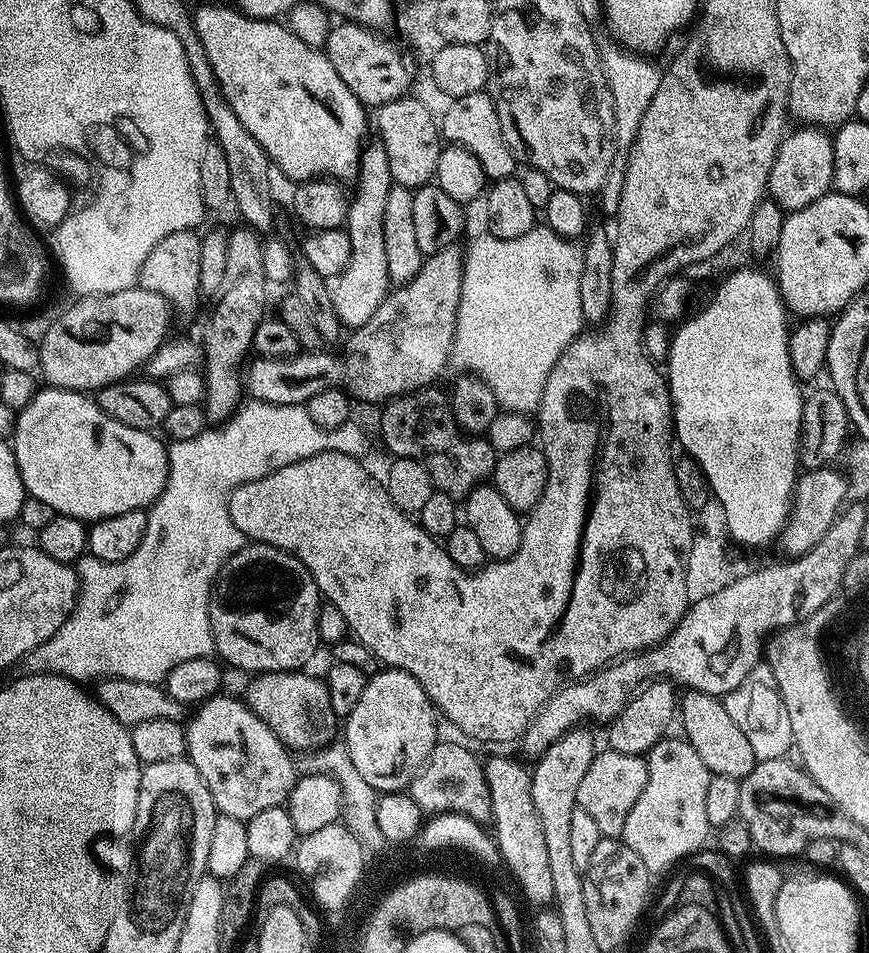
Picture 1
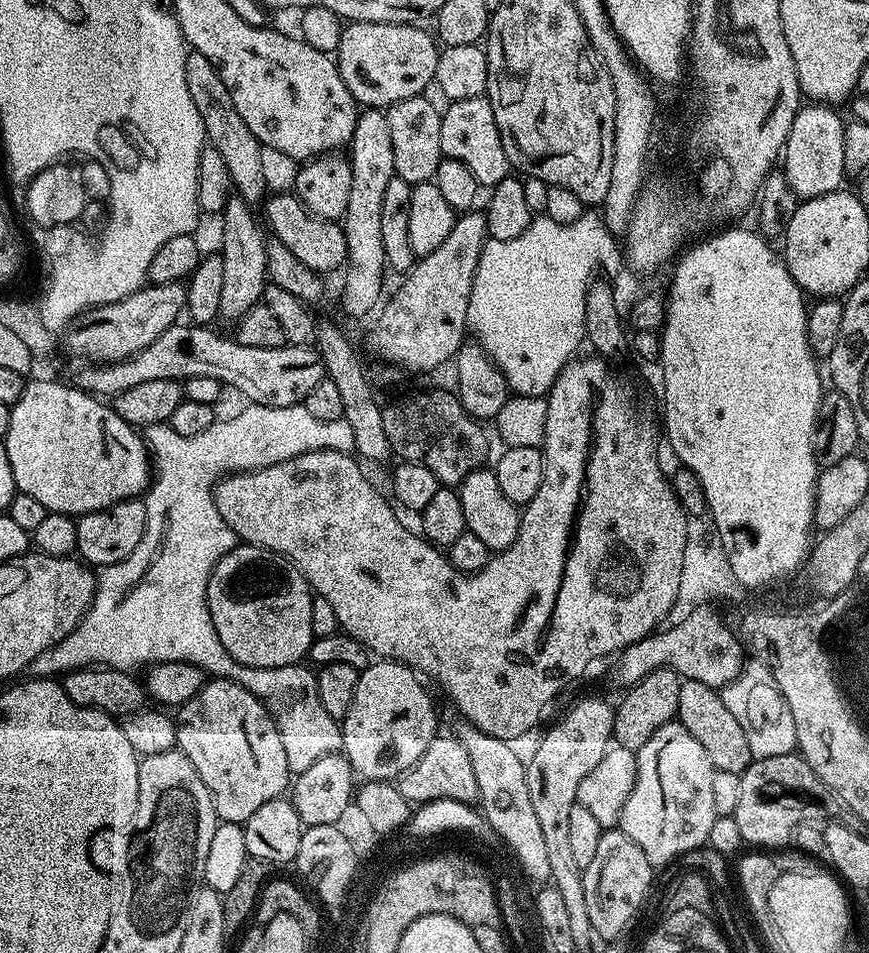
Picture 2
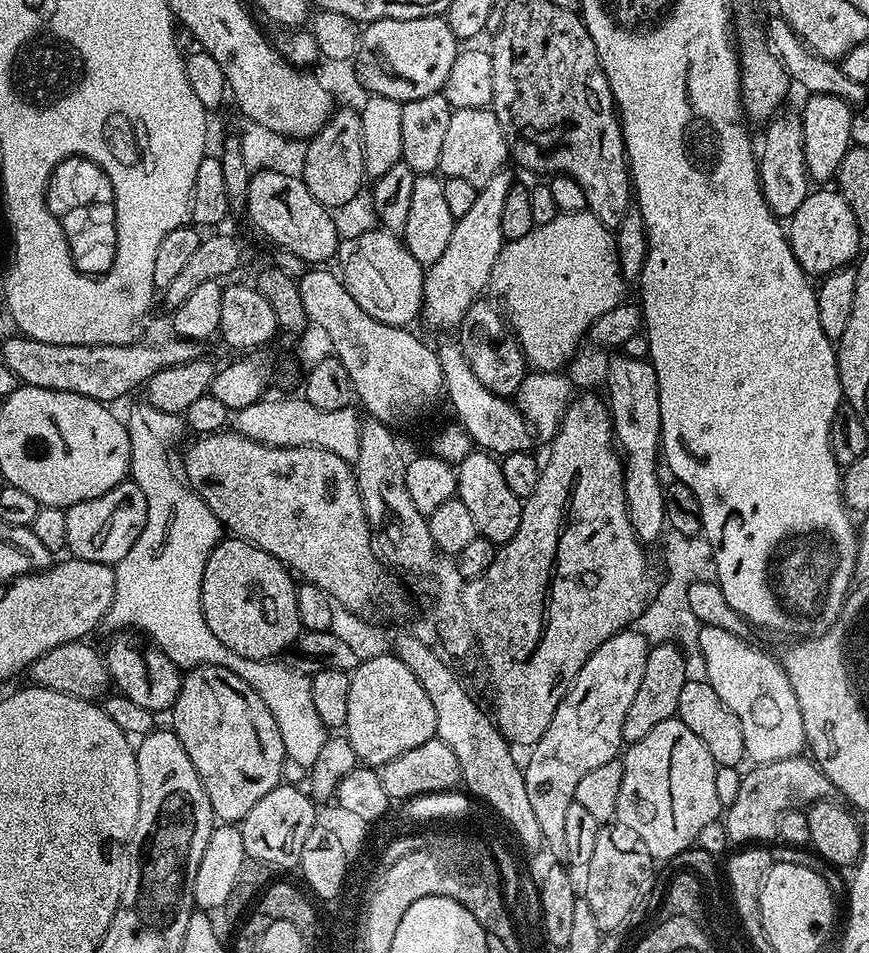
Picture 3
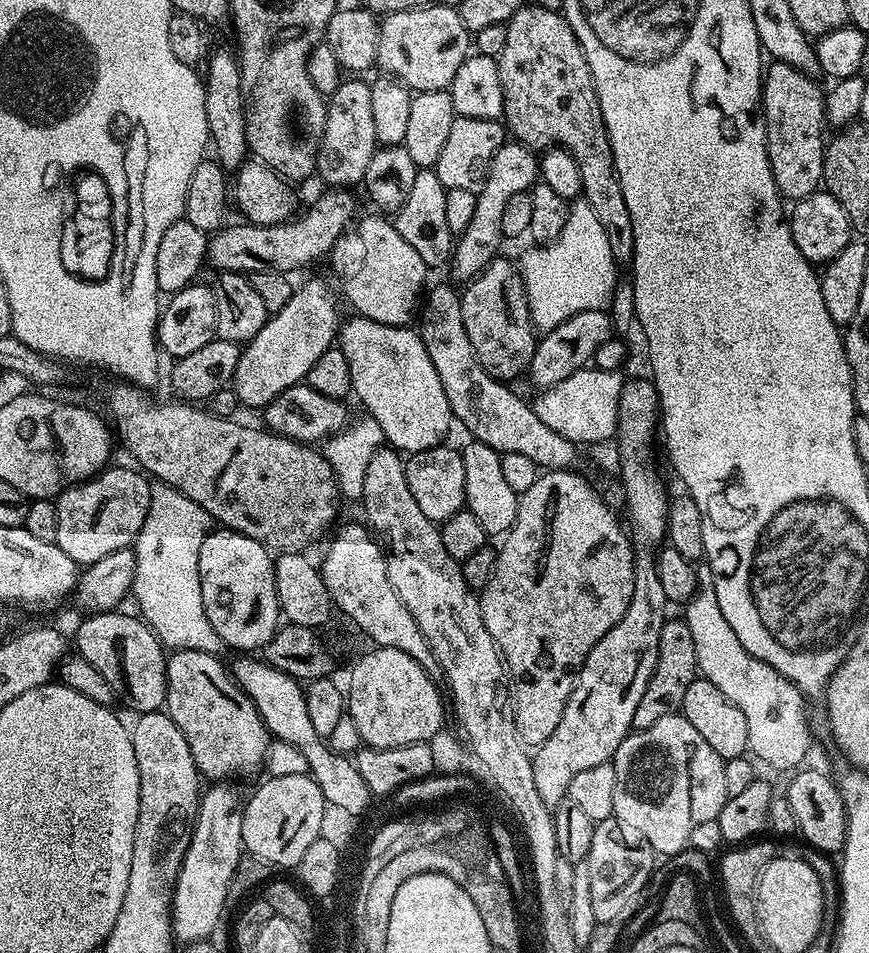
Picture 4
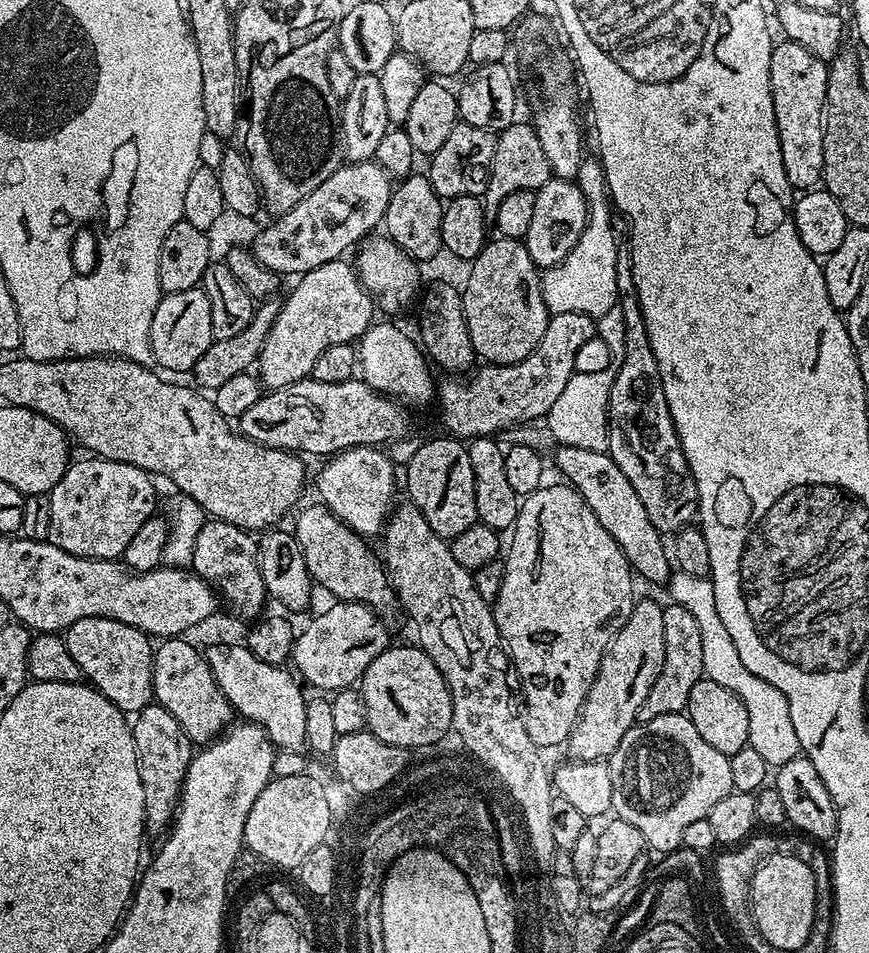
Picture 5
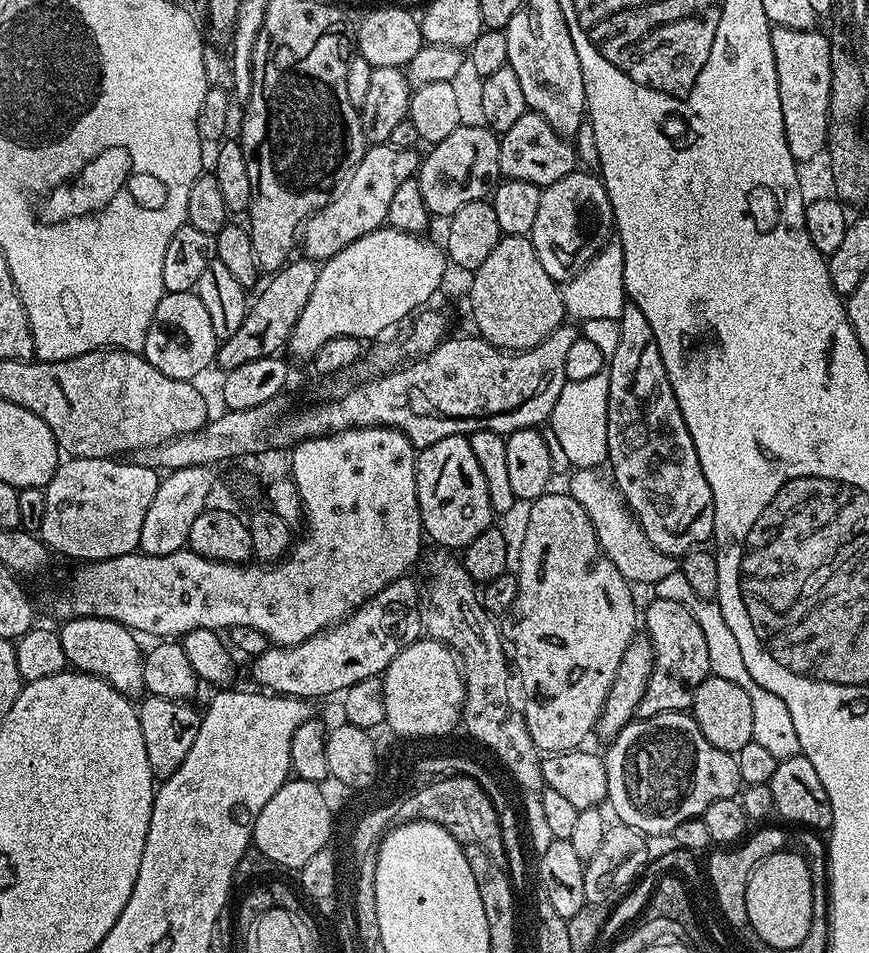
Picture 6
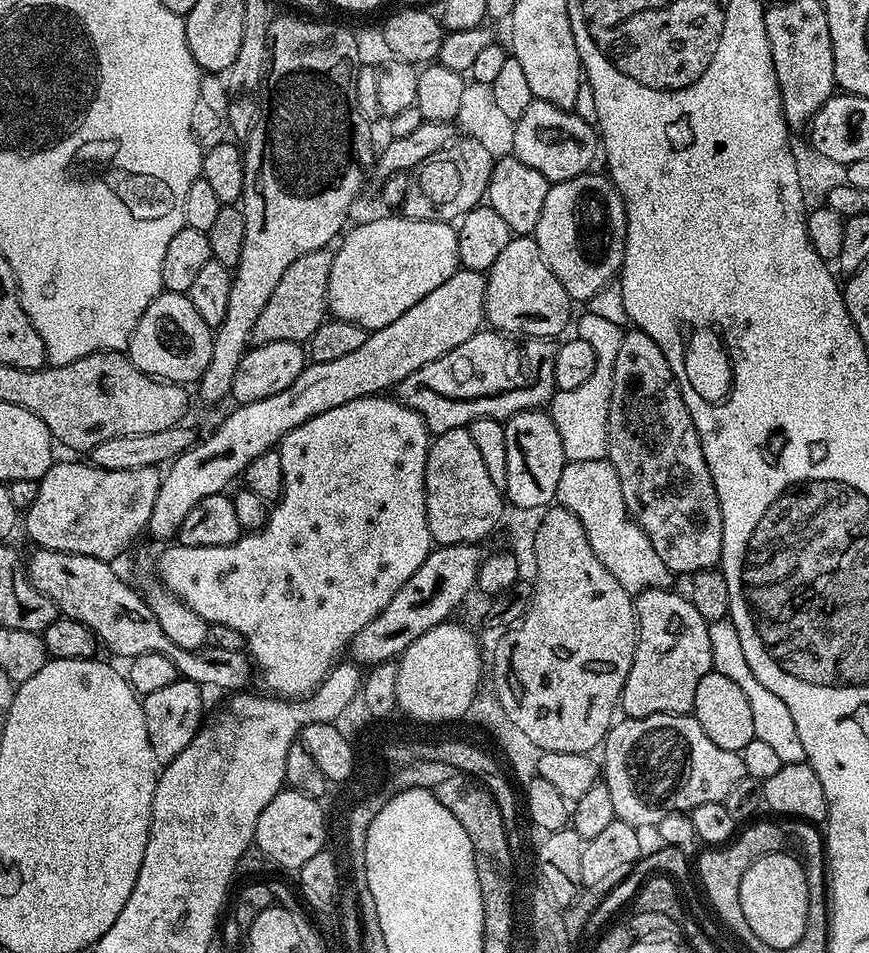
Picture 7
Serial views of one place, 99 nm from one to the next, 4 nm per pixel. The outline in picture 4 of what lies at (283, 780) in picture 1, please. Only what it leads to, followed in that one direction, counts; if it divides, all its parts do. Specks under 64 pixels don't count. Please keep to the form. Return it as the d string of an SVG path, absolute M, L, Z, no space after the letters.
M181 648L168 656L166 666L166 698L164 699L168 717L182 730L182 738L194 754L196 768L208 782L220 782L232 778L235 772L256 772L268 756L268 727L262 722L254 702L241 690L231 671L220 661L219 655L202 650Z

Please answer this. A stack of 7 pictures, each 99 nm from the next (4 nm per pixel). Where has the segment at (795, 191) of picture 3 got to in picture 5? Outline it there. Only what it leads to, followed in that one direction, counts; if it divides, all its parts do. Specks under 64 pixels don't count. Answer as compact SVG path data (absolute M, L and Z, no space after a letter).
M781 39L770 54L770 94L774 98L774 122L778 126L778 142L782 146L782 166L786 166L786 178L796 190L812 190L821 183L824 174L824 155L822 138L824 137L824 99L828 65L814 58L810 50L798 46L798 42Z

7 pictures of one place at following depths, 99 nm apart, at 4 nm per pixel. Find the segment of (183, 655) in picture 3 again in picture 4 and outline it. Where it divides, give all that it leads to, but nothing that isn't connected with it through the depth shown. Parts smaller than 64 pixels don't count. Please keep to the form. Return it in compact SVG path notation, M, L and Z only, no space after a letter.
M152 484L150 510L146 522L136 535L136 577L131 599L136 599L139 615L156 633L168 650L202 650L213 654L225 651L226 645L214 634L202 606L202 586L198 578L198 553L206 542L214 521L198 502L186 498L168 484Z

